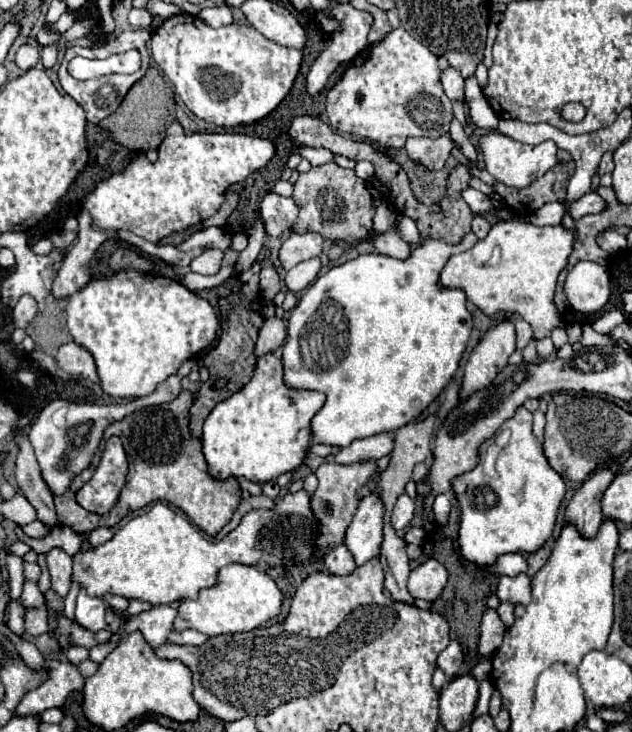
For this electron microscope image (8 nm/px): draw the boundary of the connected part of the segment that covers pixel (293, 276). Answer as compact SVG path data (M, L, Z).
M318 257L301 262L295 265L291 271L287 271L285 285L293 293L303 291L305 287L309 287L314 282L320 270L321 261Z

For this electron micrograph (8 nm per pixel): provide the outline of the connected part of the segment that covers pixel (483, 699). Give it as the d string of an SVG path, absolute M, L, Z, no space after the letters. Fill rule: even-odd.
M486 679L479 682L479 697L477 701L477 709L475 709L475 715L481 715L481 713L488 713L489 703L494 691L493 683Z

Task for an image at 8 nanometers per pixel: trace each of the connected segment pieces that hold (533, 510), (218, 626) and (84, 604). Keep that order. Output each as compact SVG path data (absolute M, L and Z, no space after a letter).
M519 407L505 423L511 431L511 441L499 453L497 477L487 477L483 467L475 467L453 481L453 491L461 505L459 547L467 561L487 567L507 553L535 553L553 533L555 517L565 497L565 481L543 455L543 445L531 431L531 419L533 415Z
M233 563L221 569L219 583L213 589L203 589L197 599L181 601L175 629L177 631L195 629L209 637L229 635L229 633L247 633L275 619L281 613L281 603L283 603L283 593L265 571L259 571L257 567Z
M85 589L77 595L77 609L75 609L75 621L83 625L89 631L101 631L107 629L105 623L105 603L99 597L89 597Z

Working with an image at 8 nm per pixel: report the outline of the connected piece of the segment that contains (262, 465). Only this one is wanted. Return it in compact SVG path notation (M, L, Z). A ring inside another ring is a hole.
M273 353L259 357L253 379L241 391L221 401L205 419L201 443L203 443L203 455L209 465L209 473L215 479L227 479L231 475L231 477L245 477L253 483L265 483L279 477L281 473L293 471L307 457L311 445L311 419L323 407L323 403L325 395L319 391L291 389L285 385L281 359L277 359Z

